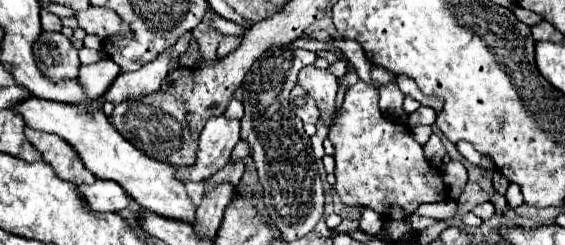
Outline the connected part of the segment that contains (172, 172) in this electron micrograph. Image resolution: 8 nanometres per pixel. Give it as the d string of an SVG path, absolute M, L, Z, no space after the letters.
M26 99L16 107L16 111L24 117L26 125L38 131L56 133L66 139L82 157L82 163L98 177L110 179L124 187L124 191L142 207L160 217L182 221L194 225L196 219L196 205L186 193L186 183L176 177L176 167L170 163L160 163L150 159L142 151L138 151L132 143L128 143L106 119L102 111L88 111L86 107L54 103L44 99Z

